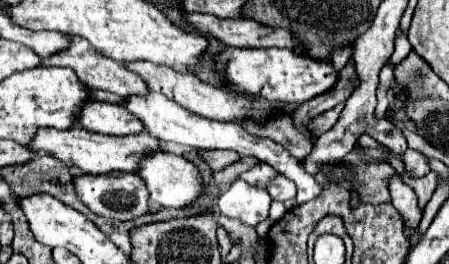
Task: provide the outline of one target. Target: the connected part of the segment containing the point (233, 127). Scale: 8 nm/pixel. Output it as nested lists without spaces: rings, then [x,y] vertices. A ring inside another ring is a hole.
[[[151,92],[151,94],[147,94],[147,98],[129,98],[127,104],[123,104],[123,106],[127,110],[131,110],[131,114],[135,114],[139,120],[143,120],[147,132],[155,134],[155,138],[163,138],[163,142],[175,142],[175,144],[183,144],[183,146],[191,146],[191,148],[199,148],[199,150],[233,150],[243,156],[253,156],[263,164],[269,164],[281,176],[285,176],[297,184],[297,198],[295,198],[297,204],[317,198],[319,192],[323,190],[323,186],[315,180],[315,176],[303,168],[303,162],[299,158],[295,158],[289,150],[285,150],[281,144],[277,144],[269,138],[251,136],[241,124],[201,118],[159,92]]]

